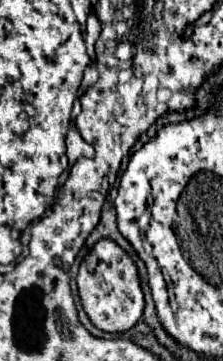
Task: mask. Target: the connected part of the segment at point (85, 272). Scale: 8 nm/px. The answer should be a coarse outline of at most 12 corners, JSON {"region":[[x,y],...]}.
{"region":[[100,239],[78,271],[80,303],[110,333],[144,311],[130,255]]}

